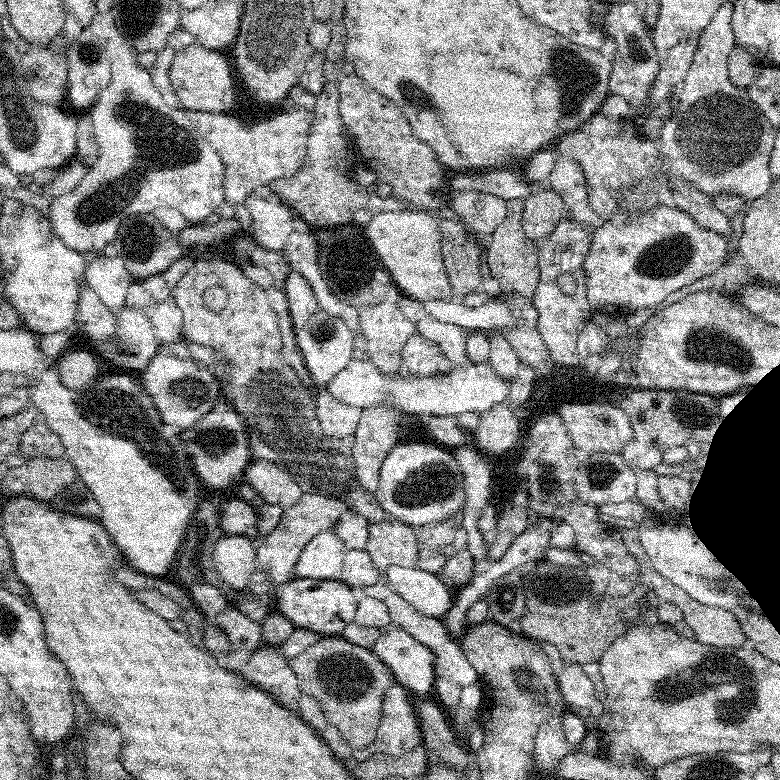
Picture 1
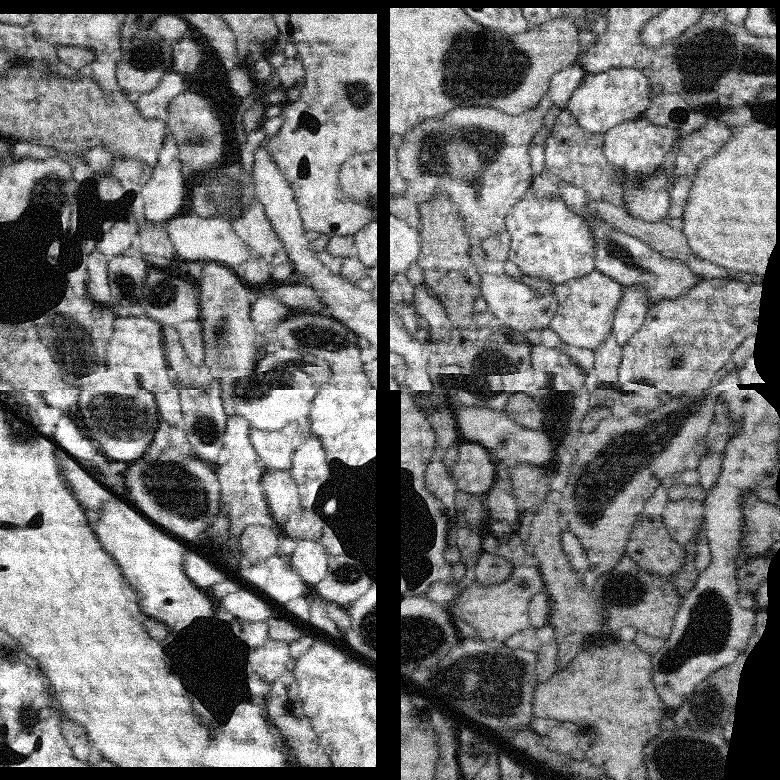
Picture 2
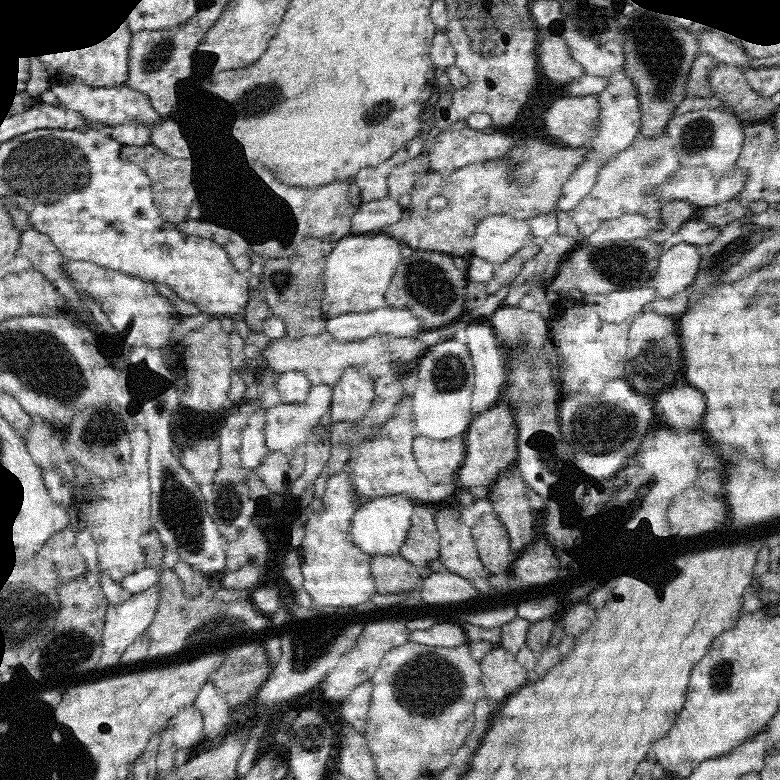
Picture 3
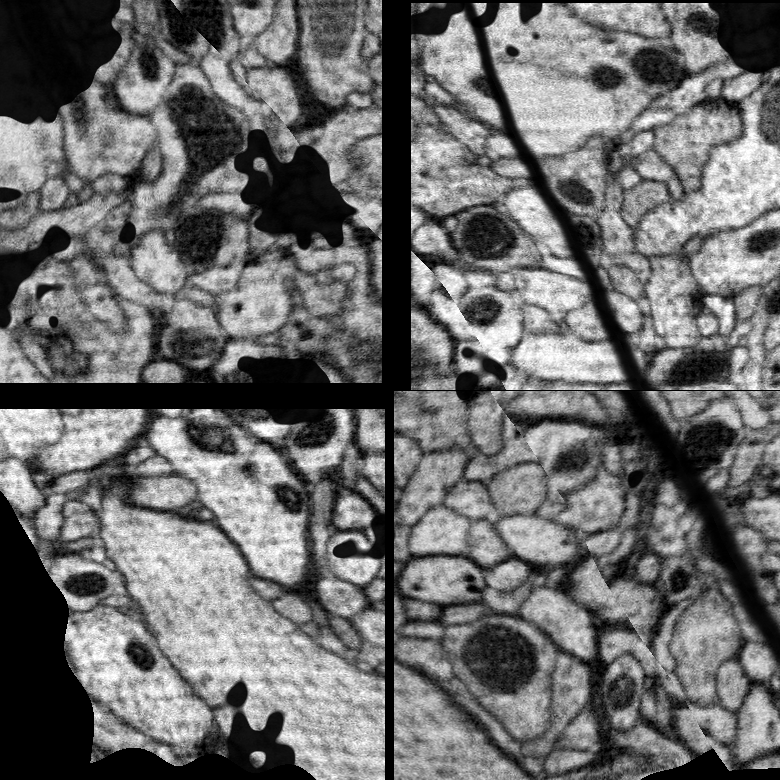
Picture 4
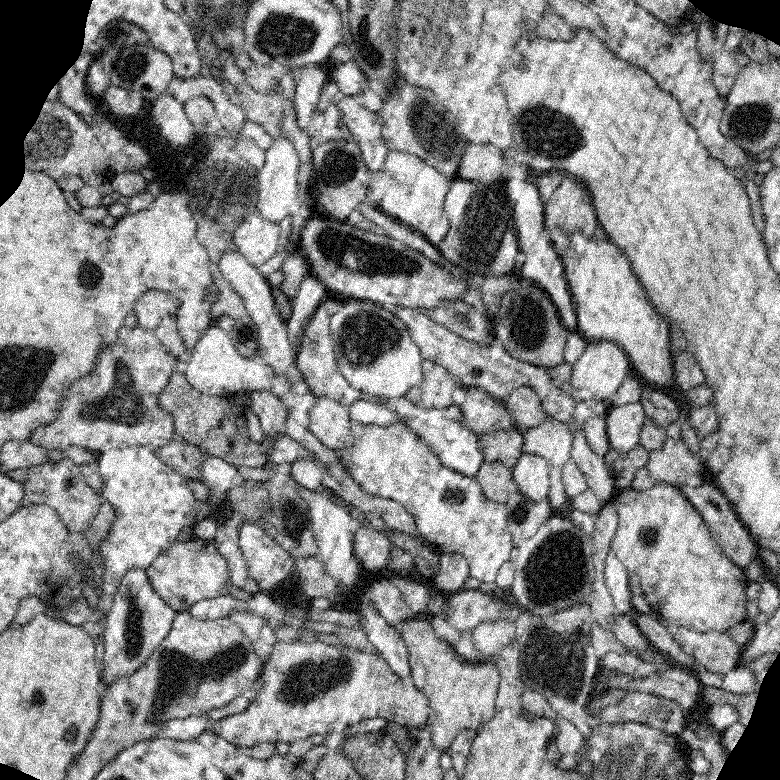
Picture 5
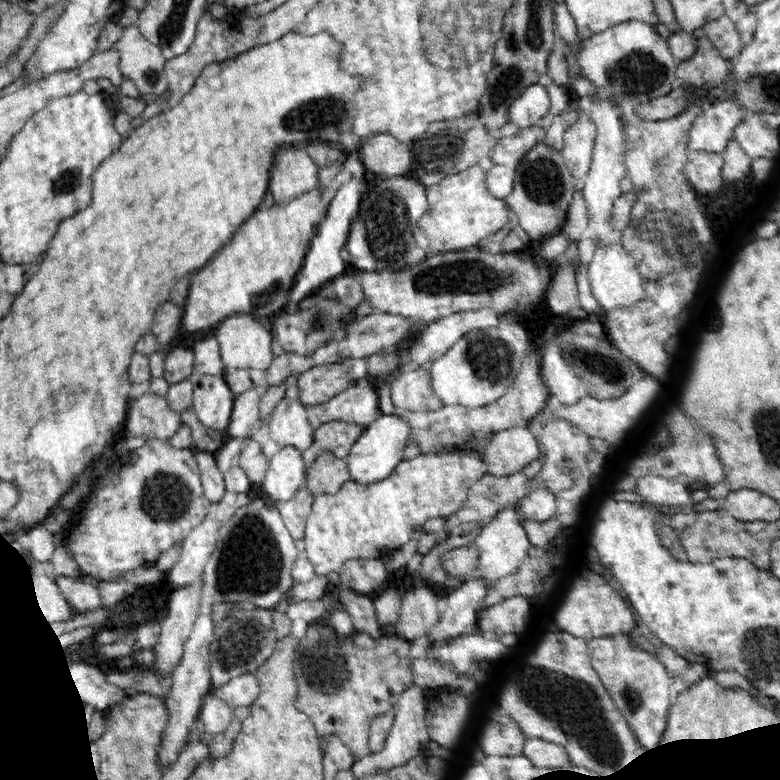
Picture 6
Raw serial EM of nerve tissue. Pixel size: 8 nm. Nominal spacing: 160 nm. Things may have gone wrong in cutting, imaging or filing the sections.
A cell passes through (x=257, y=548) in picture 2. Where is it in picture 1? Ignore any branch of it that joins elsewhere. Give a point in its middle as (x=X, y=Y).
(x=276, y=488)

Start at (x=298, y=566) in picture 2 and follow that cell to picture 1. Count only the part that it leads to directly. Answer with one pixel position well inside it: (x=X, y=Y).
(x=422, y=590)

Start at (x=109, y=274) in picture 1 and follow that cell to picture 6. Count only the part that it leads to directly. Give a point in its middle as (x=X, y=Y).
(x=534, y=102)

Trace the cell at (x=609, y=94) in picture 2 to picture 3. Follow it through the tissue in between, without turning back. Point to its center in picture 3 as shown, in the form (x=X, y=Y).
(x=127, y=113)

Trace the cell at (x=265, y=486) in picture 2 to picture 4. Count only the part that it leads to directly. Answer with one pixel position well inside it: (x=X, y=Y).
(x=436, y=472)

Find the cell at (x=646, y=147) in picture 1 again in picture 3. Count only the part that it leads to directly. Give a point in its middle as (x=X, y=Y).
(x=176, y=189)

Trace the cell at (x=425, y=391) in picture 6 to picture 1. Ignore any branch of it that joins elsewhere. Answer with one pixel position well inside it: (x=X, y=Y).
(x=339, y=421)

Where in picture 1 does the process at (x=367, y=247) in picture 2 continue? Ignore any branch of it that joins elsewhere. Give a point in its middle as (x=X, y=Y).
(x=408, y=244)

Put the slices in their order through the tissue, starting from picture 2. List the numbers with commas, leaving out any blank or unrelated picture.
2, 5, 6, 3, 4, 1

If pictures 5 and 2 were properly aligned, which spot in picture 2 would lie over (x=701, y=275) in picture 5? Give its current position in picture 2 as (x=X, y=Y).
(x=81, y=618)

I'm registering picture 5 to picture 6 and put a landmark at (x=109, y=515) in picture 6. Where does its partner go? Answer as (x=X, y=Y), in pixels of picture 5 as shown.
(x=708, y=561)

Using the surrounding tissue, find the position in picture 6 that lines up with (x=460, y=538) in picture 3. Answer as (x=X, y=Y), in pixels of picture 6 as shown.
(x=338, y=401)

